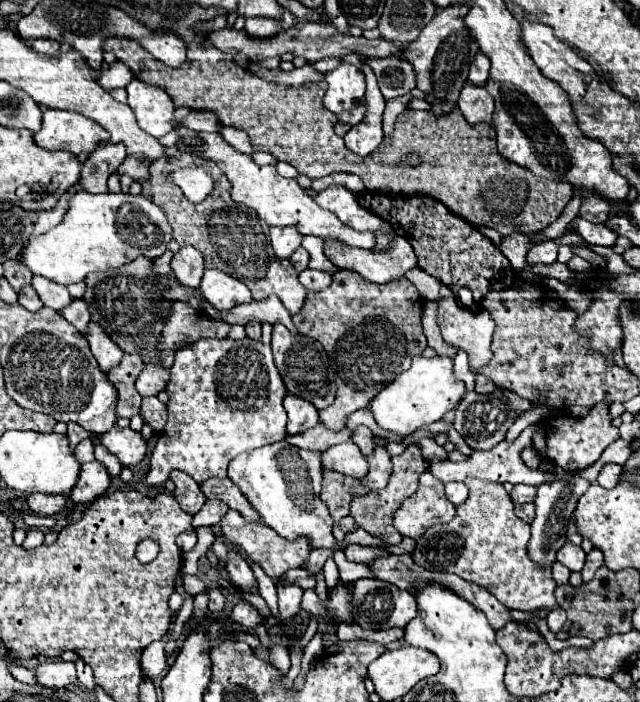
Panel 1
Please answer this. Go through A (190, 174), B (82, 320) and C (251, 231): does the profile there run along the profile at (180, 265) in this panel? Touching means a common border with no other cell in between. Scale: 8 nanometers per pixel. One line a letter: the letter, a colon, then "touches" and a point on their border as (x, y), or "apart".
A: apart
B: apart
C: touches (198, 251)

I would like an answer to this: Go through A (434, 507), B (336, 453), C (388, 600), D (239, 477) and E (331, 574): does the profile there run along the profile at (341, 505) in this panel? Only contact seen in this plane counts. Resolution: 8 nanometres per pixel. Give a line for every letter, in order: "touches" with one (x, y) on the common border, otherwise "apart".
A: apart
B: touches (343, 473)
C: apart
D: touches (322, 499)
E: apart

